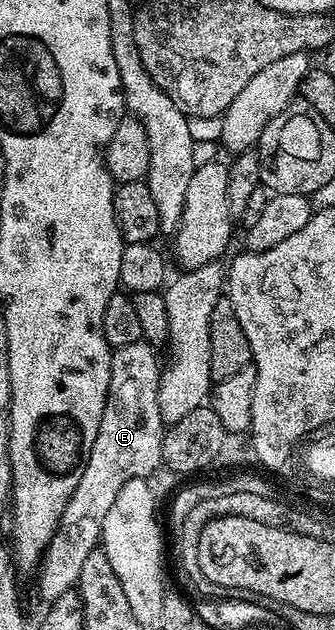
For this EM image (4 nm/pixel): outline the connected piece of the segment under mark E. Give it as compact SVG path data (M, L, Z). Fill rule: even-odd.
M149 341L128 344L124 348L114 350L110 355L110 379L108 380L108 396L104 404L104 416L100 420L100 428L96 432L96 441L92 444L92 452L86 458L86 465L80 472L80 484L76 484L76 492L64 504L64 512L58 521L56 532L42 554L42 563L36 571L38 577L38 594L43 603L49 604L64 592L75 589L78 585L80 568L84 568L84 560L88 560L88 552L99 549L102 540L104 519L112 509L120 488L128 484L128 480L137 478L149 479L154 469L162 466L162 436L164 423L160 416L158 404L158 375L160 373L160 354Z

